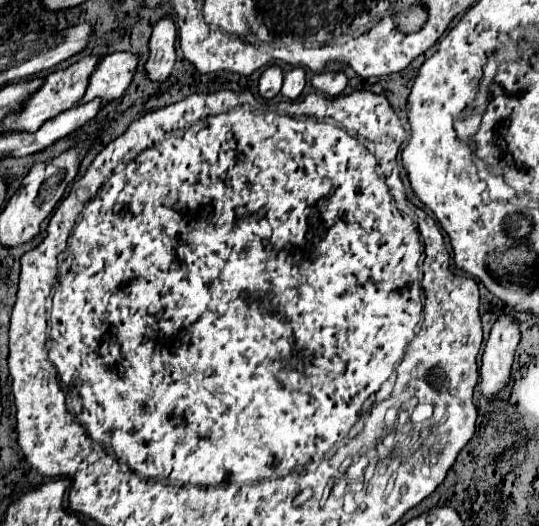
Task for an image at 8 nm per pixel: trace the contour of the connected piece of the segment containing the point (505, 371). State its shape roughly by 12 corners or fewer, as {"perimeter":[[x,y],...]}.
{"perimeter":[[497,316],[485,344],[481,392],[495,396],[509,380],[519,320]]}

